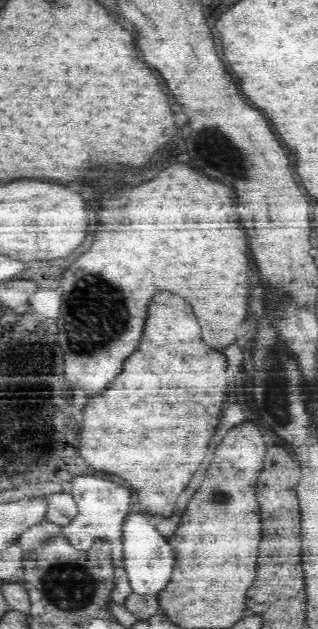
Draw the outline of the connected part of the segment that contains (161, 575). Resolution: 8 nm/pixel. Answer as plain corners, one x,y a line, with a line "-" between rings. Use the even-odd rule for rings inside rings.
130,509
121,521
123,565
135,593
157,594
166,587
174,565
174,548
168,537
162,535
150,521
151,513
144,509

